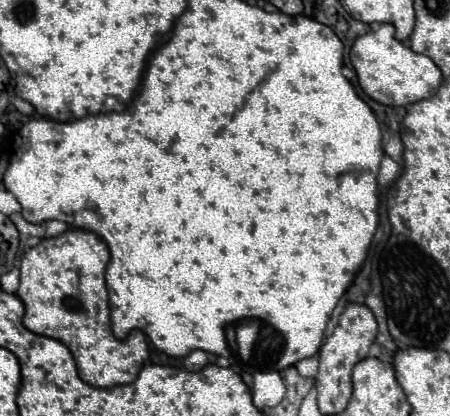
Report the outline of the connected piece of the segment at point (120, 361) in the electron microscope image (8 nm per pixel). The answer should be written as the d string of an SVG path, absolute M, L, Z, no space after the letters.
M68 229L58 237L42 239L24 253L16 291L26 307L24 327L32 333L62 341L74 355L80 379L92 387L132 383L148 357L148 343L142 331L130 331L122 341L112 333L104 283L108 259L110 251L98 235L84 229Z

